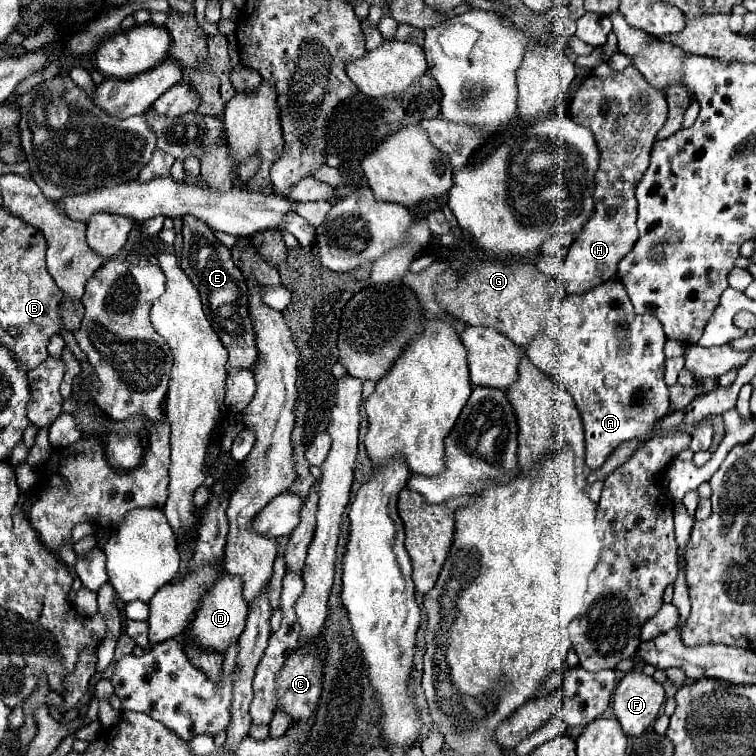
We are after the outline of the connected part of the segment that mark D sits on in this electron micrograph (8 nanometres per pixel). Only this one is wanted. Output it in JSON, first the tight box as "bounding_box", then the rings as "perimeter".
{"bounding_box":[191,572,249,652],"perimeter":[[[223,572],[219,576],[219,580],[205,592],[201,606],[197,610],[197,616],[191,624],[191,640],[197,640],[203,648],[217,648],[217,652],[223,652],[225,646],[233,644],[233,640],[237,640],[241,636],[241,632],[245,630],[245,620],[247,620],[247,610],[249,604],[243,598],[243,584],[241,584],[241,576],[231,576],[227,572]]]}

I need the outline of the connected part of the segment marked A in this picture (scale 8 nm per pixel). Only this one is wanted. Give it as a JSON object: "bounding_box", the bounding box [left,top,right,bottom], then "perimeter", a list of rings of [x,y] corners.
{"bounding_box":[525,278,669,468],"perimeter":[[[617,278],[587,294],[567,296],[551,316],[543,318],[543,328],[525,354],[573,396],[585,428],[587,468],[601,468],[623,442],[649,436],[653,424],[669,412],[663,344],[661,322],[635,314]]]}

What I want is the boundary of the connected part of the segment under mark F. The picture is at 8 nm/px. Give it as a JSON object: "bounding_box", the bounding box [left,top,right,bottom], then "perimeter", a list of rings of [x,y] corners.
{"bounding_box":[613,672,665,736],"perimeter":[[[627,672],[613,696],[613,712],[627,736],[641,736],[659,716],[665,690],[643,672]]]}

